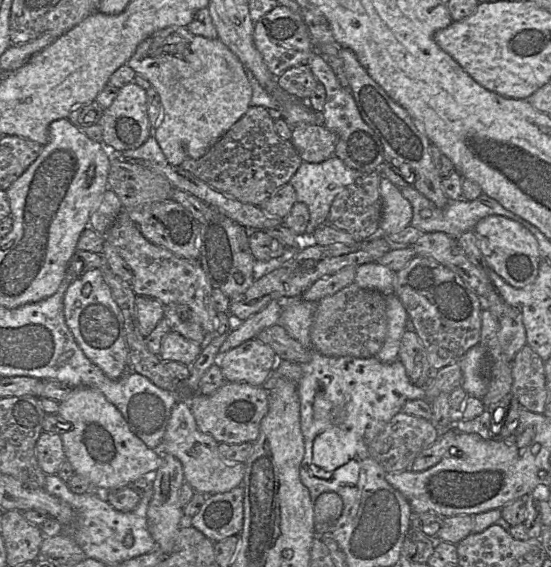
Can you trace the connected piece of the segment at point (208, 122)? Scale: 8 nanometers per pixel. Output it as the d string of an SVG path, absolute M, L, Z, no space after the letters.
M171 26L155 32L138 45L127 64L138 75L144 76L160 95L163 120L154 131L154 136L169 164L179 166L190 159L205 156L251 106L253 89L247 69L237 55L219 38L195 35L188 27Z

